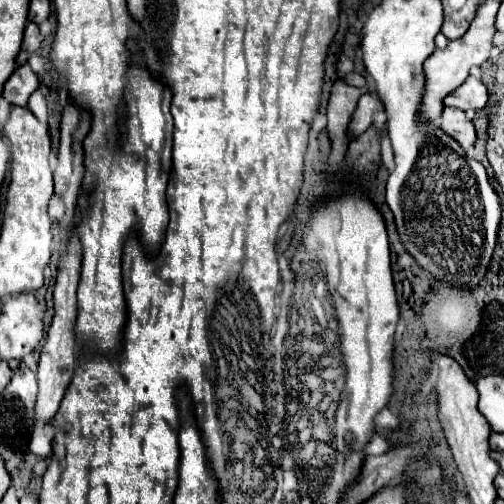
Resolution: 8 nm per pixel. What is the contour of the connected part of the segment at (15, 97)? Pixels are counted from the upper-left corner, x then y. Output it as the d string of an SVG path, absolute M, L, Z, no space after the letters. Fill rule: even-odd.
M28 63L20 65L14 69L14 73L8 77L8 81L4 83L2 89L2 97L18 107L24 107L28 103L28 97L38 89L40 81L34 75L34 71L30 69Z

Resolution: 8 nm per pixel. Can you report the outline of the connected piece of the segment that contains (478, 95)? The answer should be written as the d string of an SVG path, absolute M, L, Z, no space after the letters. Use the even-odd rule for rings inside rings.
M470 75L454 93L446 95L446 101L444 105L450 105L450 107L456 107L456 109L482 109L488 101L488 91L484 87L484 83L480 79L476 79L474 75Z

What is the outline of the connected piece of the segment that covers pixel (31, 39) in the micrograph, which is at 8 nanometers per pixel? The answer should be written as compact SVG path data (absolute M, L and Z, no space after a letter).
M28 23L28 25L26 25L26 31L24 31L24 43L22 43L22 51L26 51L28 55L36 53L36 51L38 51L38 47L40 47L40 43L42 43L42 39L44 39L44 37L40 35L38 25Z

